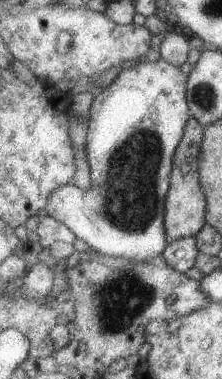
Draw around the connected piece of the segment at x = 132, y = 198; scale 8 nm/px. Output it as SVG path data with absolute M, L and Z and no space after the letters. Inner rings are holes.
M163 59L141 62L120 71L117 78L95 97L91 106L87 151L93 183L87 189L73 183L55 189L45 207L48 215L68 225L78 239L105 255L138 262L161 255L169 244L165 202L172 184L175 152L192 116L188 83L188 75Z

